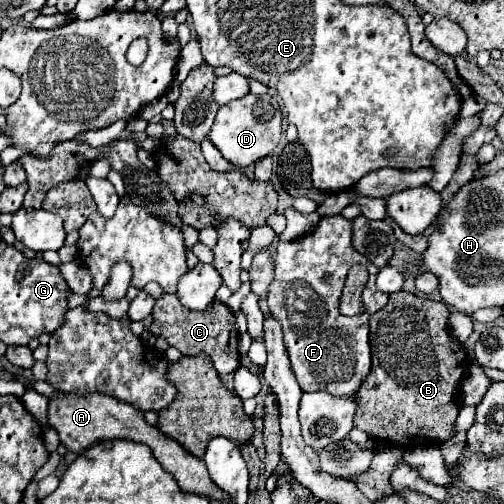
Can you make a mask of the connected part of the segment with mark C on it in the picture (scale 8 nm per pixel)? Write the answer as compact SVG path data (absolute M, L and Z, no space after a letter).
M163 294L155 300L151 316L151 332L155 336L163 336L169 342L169 346L175 346L183 356L209 354L219 374L227 374L239 368L239 332L235 328L235 316L225 304L215 300L213 306L209 306L205 312L193 312L179 302L177 294Z

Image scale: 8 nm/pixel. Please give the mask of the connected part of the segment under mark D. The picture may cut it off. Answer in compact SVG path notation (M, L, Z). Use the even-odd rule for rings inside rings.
M247 94L245 98L233 100L219 108L209 140L217 146L217 150L229 162L237 166L247 166L247 164L257 162L259 158L269 156L275 150L275 146L279 144L279 136L281 136L281 120L283 116L281 116L279 104L273 104L273 96Z

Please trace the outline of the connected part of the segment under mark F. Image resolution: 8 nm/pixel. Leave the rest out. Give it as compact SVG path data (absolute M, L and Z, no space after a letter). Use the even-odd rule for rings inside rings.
M331 216L331 218L321 218L317 228L293 242L279 242L277 252L275 252L275 278L269 284L267 300L269 300L269 310L277 322L281 322L283 334L285 334L285 344L287 344L287 354L291 358L291 368L297 376L297 382L303 392L315 392L323 390L333 396L353 396L361 382L367 378L371 370L371 348L369 348L369 318L375 314L379 308L387 304L387 294L379 292L375 288L375 276L377 276L377 266L369 264L367 258L361 258L359 252L353 250L351 246L351 224L343 216ZM353 264L363 264L369 270L369 282L363 292L363 302L365 302L365 312L357 314L353 318L347 318L339 314L339 296L343 290L345 276ZM323 276L329 276L325 282Z

